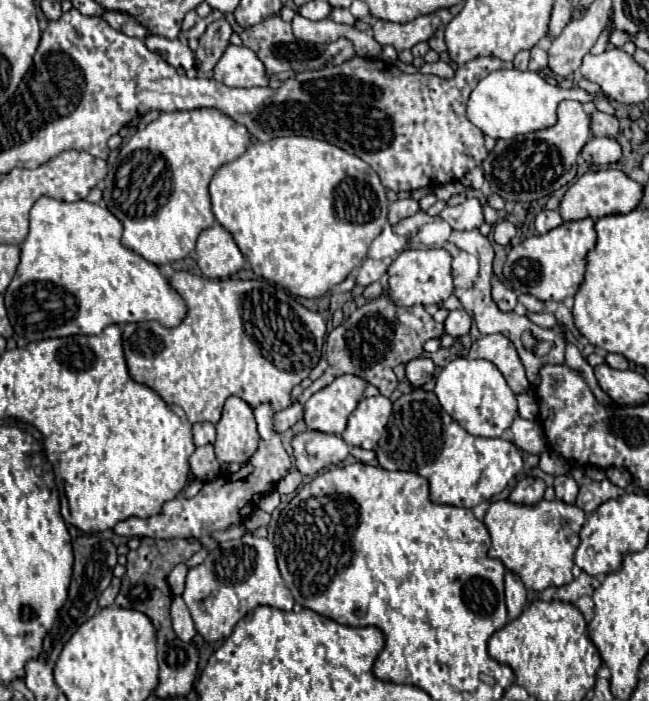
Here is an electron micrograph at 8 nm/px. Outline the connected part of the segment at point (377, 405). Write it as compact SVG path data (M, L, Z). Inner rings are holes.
M386 396L362 398L356 410L348 416L348 426L342 440L350 446L374 450L392 414L392 402Z

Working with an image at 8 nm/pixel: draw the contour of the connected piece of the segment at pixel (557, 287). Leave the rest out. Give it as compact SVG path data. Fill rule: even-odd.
M584 218L576 222L564 222L562 226L550 230L544 236L530 236L522 240L518 246L514 246L504 262L502 274L504 284L512 288L516 294L532 294L540 300L564 300L566 296L574 296L586 268L586 254L596 244L596 232L594 232L594 220Z

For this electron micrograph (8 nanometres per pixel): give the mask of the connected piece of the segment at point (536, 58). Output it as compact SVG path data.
M534 46L530 50L530 70L538 72L538 70L542 70L546 66L548 66L548 54L544 50L540 50L538 46Z

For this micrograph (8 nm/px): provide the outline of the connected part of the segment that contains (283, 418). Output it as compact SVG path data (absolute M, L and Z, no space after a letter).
M292 404L286 410L280 410L274 414L274 430L278 434L282 434L290 426L294 426L298 422L298 418L302 418L302 404Z

